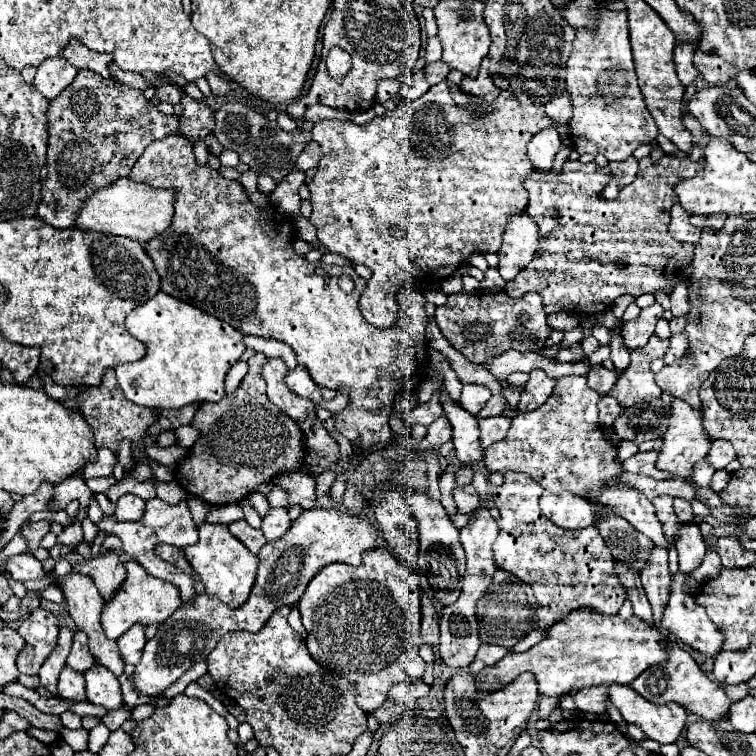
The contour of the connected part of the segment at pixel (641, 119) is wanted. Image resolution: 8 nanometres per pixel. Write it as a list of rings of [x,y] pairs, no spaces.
[[[601,8],[601,22],[597,32],[579,30],[573,42],[571,56],[567,60],[567,92],[571,94],[573,116],[569,120],[569,132],[573,148],[579,154],[595,152],[607,160],[627,160],[635,148],[653,144],[659,130],[645,108],[645,98],[637,84],[627,14]]]

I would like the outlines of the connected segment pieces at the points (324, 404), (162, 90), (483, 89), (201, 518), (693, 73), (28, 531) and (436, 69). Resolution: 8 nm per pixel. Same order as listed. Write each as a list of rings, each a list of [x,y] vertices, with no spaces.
[[[337,392],[336,396],[332,400],[322,400],[318,408],[324,408],[329,410],[332,414],[335,414],[343,410],[348,404],[348,395],[342,392]]]
[[[163,84],[157,88],[155,96],[161,100],[161,102],[169,102],[169,104],[179,104],[181,102],[181,96],[183,96],[183,88],[177,86],[177,84]]]
[[[465,76],[463,82],[461,82],[461,88],[463,88],[463,92],[475,94],[475,96],[483,96],[481,106],[485,106],[485,108],[489,107],[491,102],[493,102],[493,98],[501,92],[501,90],[493,84],[493,78],[491,78],[491,76],[477,76],[477,78]]]
[[[189,500],[187,504],[189,504],[189,510],[191,510],[191,516],[193,516],[195,524],[201,526],[201,524],[205,522],[205,518],[207,518],[211,506],[209,506],[209,504],[203,504],[201,500]]]
[[[677,42],[675,44],[673,62],[675,62],[675,70],[677,70],[677,76],[679,76],[683,86],[697,82],[701,76],[701,72],[693,64],[693,52],[695,52],[695,44],[689,44],[689,42]]]
[[[41,520],[41,522],[35,522],[35,524],[25,524],[21,528],[23,536],[29,540],[29,548],[31,550],[37,550],[39,548],[43,536],[49,532],[49,526],[51,526],[49,520]]]
[[[441,60],[425,66],[425,76],[427,76],[427,80],[429,80],[429,84],[431,84],[431,86],[439,84],[441,80],[445,80],[447,72],[449,72],[449,66],[447,66],[447,64],[443,64]]]

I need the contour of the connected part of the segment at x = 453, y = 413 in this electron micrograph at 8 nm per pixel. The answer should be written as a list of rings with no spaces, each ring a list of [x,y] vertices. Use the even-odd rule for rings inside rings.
[[[439,390],[445,418],[453,426],[453,444],[455,454],[461,464],[477,464],[483,458],[483,450],[479,448],[479,424],[477,418],[471,416],[465,408],[461,408],[447,390]]]

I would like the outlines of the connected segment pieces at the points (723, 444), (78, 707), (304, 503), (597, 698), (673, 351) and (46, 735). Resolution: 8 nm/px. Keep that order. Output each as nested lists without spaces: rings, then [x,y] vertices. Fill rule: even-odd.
[[[713,440],[713,446],[711,446],[711,452],[707,454],[707,462],[713,466],[713,468],[725,468],[729,462],[733,462],[737,456],[735,456],[735,450],[733,450],[733,444],[729,440]]]
[[[77,702],[71,706],[71,712],[79,714],[79,716],[99,716],[103,718],[107,714],[105,708],[99,708],[99,706],[91,706],[89,702]]]
[[[285,472],[285,474],[279,474],[273,482],[283,486],[289,492],[289,504],[291,506],[299,504],[305,510],[317,506],[319,496],[317,496],[315,478],[299,474],[299,472]]]
[[[595,686],[595,688],[581,688],[573,694],[575,706],[581,712],[593,712],[601,714],[605,712],[605,700],[607,700],[607,686]]]
[[[681,332],[681,334],[671,336],[671,348],[669,348],[669,352],[665,354],[665,358],[663,358],[665,364],[671,364],[673,360],[681,358],[681,356],[685,354],[685,350],[687,350],[687,334]]]
[[[33,726],[27,731],[27,733],[48,745],[55,743],[59,739],[59,735],[57,733],[41,730]]]

